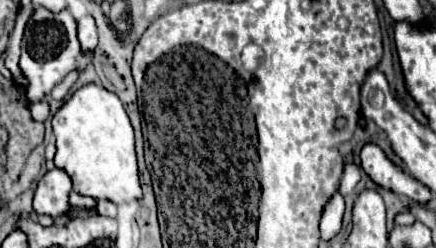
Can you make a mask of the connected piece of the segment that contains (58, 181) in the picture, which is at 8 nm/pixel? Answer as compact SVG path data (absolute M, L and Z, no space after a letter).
M61 169L47 171L35 189L33 209L39 215L51 215L51 217L63 215L69 209L67 199L71 189L73 189L71 177L65 171Z

